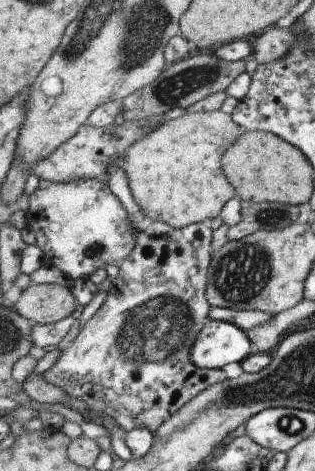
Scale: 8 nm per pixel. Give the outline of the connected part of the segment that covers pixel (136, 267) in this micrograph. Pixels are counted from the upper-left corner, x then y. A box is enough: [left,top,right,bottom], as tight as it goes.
[44,221,228,436]

